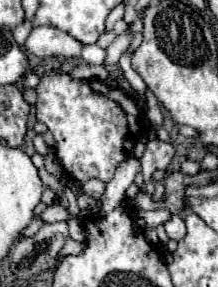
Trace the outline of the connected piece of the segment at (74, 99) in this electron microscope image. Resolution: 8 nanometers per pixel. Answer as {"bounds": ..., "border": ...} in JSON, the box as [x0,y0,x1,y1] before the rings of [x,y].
{"bounds":[37,69,143,183],"border":[[[59,69],[45,71],[45,75],[39,79],[37,91],[37,121],[45,123],[47,129],[55,137],[55,157],[65,169],[69,177],[73,177],[77,183],[85,183],[89,179],[101,179],[103,183],[109,183],[113,179],[113,173],[121,161],[133,155],[133,147],[137,141],[137,135],[141,133],[143,125],[143,113],[139,111],[133,97],[127,93],[123,95],[117,87],[109,87],[103,81],[89,81],[89,79],[75,79],[69,73],[61,73]]]}

